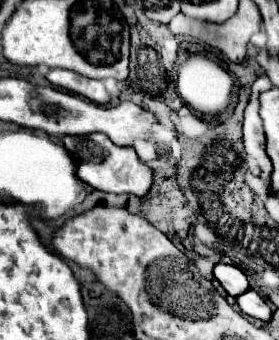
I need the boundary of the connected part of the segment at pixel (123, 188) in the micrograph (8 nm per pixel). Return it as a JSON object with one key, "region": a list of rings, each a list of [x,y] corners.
{"region":[[[105,134],[65,136],[63,144],[77,162],[77,176],[89,186],[111,194],[145,196],[149,192],[153,184],[153,170],[139,160],[137,152],[131,146],[115,146]]]}

